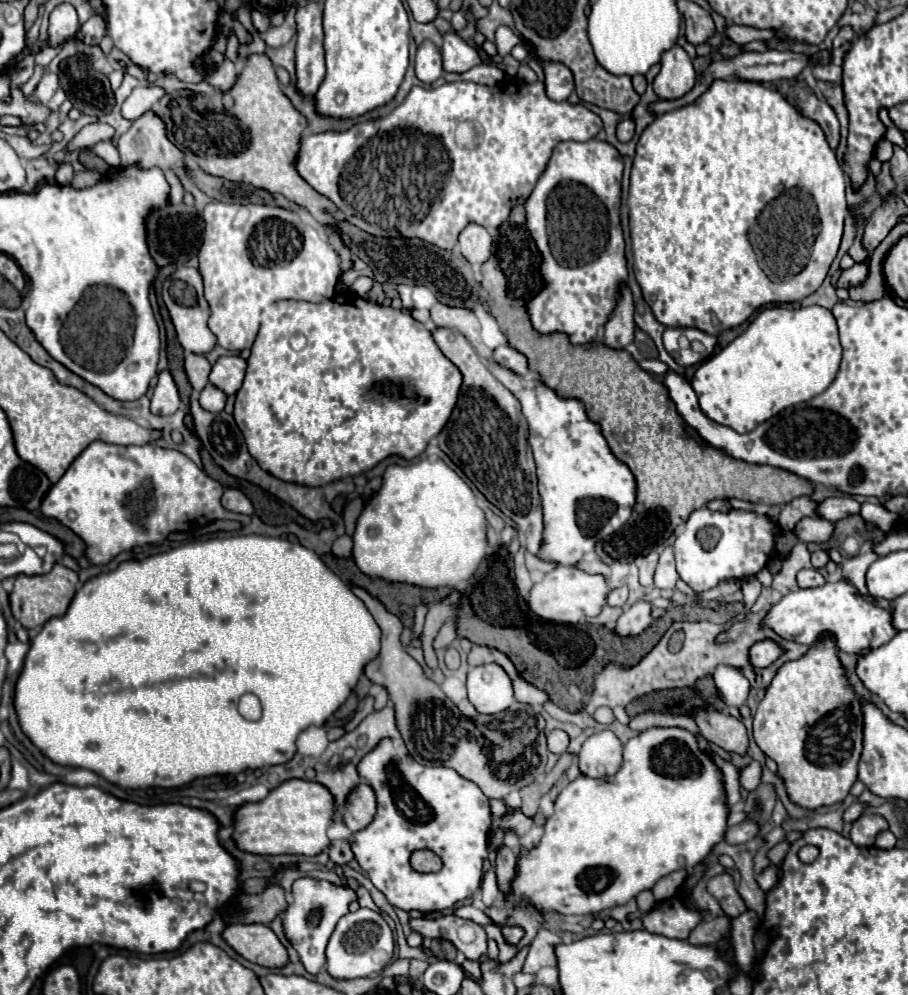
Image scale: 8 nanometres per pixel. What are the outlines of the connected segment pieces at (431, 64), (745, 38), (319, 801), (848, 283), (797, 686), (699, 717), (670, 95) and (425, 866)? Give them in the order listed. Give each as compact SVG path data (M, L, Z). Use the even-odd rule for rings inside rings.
M426 40L418 48L414 68L416 68L418 80L424 84L432 84L442 76L442 56L440 56L440 50L430 40Z
M726 24L726 36L744 46L748 42L754 42L754 40L772 40L776 38L776 30L774 28L768 28L768 30L756 30L756 28L750 28L750 26L738 26L738 24Z
M286 780L260 802L242 804L234 814L234 842L250 854L304 854L314 856L328 848L326 828L334 814L332 794L316 782Z
M870 256L862 262L856 262L852 268L842 270L842 276L838 280L838 288L852 288L852 286L862 286L868 278L868 264L870 264Z
M830 636L816 642L800 660L784 664L774 676L766 696L758 704L754 716L754 740L760 750L778 764L778 776L784 780L788 798L808 810L842 802L852 784L858 780L858 760L862 752L862 710L860 700L848 686L838 662L838 648Z
M700 710L694 714L694 720L700 728L700 734L708 742L714 742L726 752L734 752L734 754L748 752L748 736L740 720L720 714L716 710Z
M680 46L666 50L660 58L660 64L662 68L652 86L662 100L678 100L694 88L696 72L690 56Z
M418 850L412 854L410 864L414 870L442 870L442 860L430 850Z

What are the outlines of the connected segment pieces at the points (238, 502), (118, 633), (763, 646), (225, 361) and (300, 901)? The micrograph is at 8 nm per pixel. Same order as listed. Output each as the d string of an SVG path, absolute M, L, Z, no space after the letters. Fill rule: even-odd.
M226 488L224 496L222 496L222 506L230 512L238 512L238 514L254 514L254 506L250 504L250 500L236 488Z
M232 536L206 542L192 542L174 550L148 556L144 560L120 562L116 570L90 578L78 588L68 612L62 618L48 620L38 634L30 638L30 650L24 668L16 680L14 708L22 732L54 764L86 768L120 788L178 788L194 778L212 774L238 774L248 768L266 768L286 764L296 752L296 736L308 726L322 726L348 698L358 682L366 662L378 656L380 630L352 590L320 560L314 550L288 540L270 536ZM252 692L260 698L262 718L248 722L236 710L242 694Z
M760 640L754 646L750 646L750 664L752 668L768 668L770 664L774 664L786 650L774 642L774 640Z
M220 356L210 372L210 384L220 388L224 394L236 394L242 386L246 372L246 360L240 356Z
M298 878L292 884L292 904L282 912L282 926L284 934L290 940L290 944L296 948L306 972L318 974L324 966L324 948L326 942L336 926L336 922L348 914L350 902L356 900L356 892L350 886L338 886L328 880L316 880L316 878Z

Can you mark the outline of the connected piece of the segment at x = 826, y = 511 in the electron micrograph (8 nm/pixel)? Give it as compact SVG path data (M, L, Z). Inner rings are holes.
M832 496L832 498L822 500L818 504L816 512L818 512L820 518L824 518L828 522L838 522L838 520L842 520L846 516L858 514L860 512L860 504L854 498L844 498L844 496L836 498L836 496Z

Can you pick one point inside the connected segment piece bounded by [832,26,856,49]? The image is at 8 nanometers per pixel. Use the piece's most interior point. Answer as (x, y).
(846, 34)

